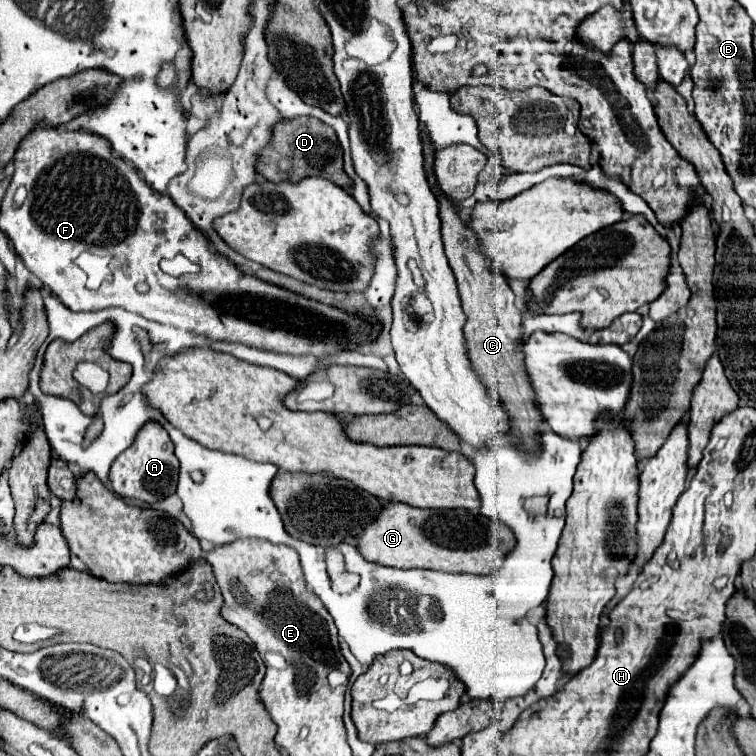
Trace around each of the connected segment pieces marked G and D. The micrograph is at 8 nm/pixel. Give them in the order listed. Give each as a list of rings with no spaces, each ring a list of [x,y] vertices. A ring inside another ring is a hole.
[[[388,503],[384,513],[364,529],[358,537],[358,549],[364,559],[398,569],[434,569],[448,573],[474,573],[474,575],[492,575],[500,569],[506,555],[514,549],[516,537],[510,527],[496,523],[484,515],[466,515],[464,509],[418,509],[406,503]]]
[[[296,117],[292,121],[276,123],[272,129],[272,149],[268,147],[264,153],[260,153],[258,173],[274,183],[298,181],[304,177],[324,177],[342,189],[352,187],[352,179],[342,167],[342,147],[336,133],[314,117]],[[290,167],[296,175],[290,175]]]

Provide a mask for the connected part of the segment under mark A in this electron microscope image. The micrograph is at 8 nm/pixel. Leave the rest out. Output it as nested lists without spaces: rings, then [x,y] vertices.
[[[148,421],[136,433],[136,441],[130,445],[130,449],[122,451],[112,463],[110,467],[112,491],[120,497],[156,503],[176,491],[178,469],[180,465],[178,465],[178,457],[174,455],[174,443],[168,437],[166,429],[156,421]]]

